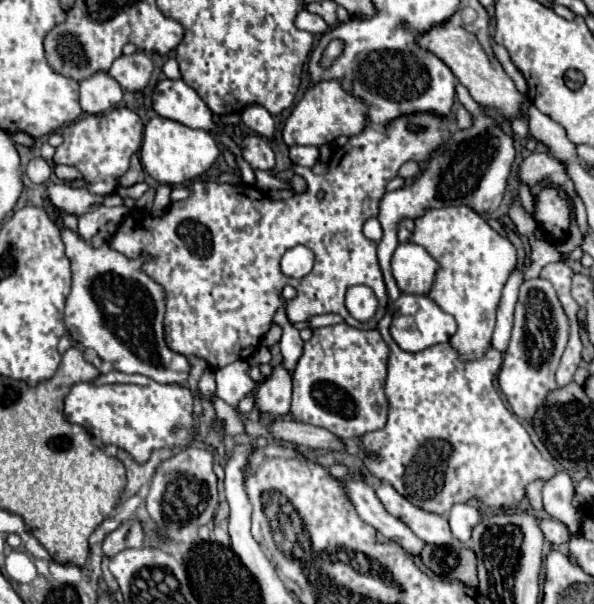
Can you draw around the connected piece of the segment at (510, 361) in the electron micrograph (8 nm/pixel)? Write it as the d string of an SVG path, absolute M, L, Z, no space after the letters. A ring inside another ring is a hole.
M532 278L524 280L518 294L514 312L514 328L510 344L504 352L504 362L498 374L500 390L504 392L514 414L526 422L532 422L534 412L544 404L550 390L556 388L554 372L560 364L562 352L568 342L568 316L556 296L556 290L548 280Z

